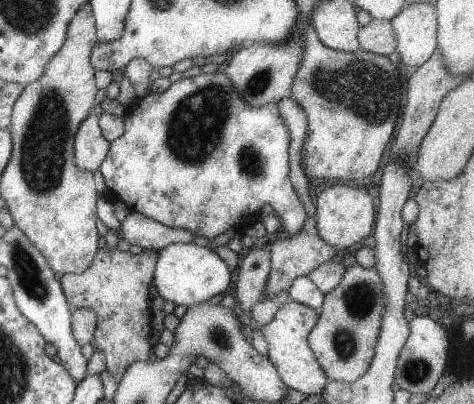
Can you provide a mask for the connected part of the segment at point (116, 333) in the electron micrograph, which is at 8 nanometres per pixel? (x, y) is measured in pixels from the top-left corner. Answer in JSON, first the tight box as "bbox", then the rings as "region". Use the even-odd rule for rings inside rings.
{"bbox":[59,244,157,383],"region":[[[101,244],[91,259],[89,267],[86,267],[82,274],[65,274],[59,277],[63,293],[71,309],[87,308],[95,312],[96,328],[90,344],[93,346],[93,351],[96,349],[103,353],[106,370],[116,379],[117,383],[128,365],[139,360],[146,362],[152,350],[147,343],[153,334],[150,325],[152,313],[150,312],[151,299],[148,287],[153,279],[156,258],[157,252],[154,250],[144,250],[142,253],[134,255],[129,252],[120,252],[116,247],[109,250]]]}

